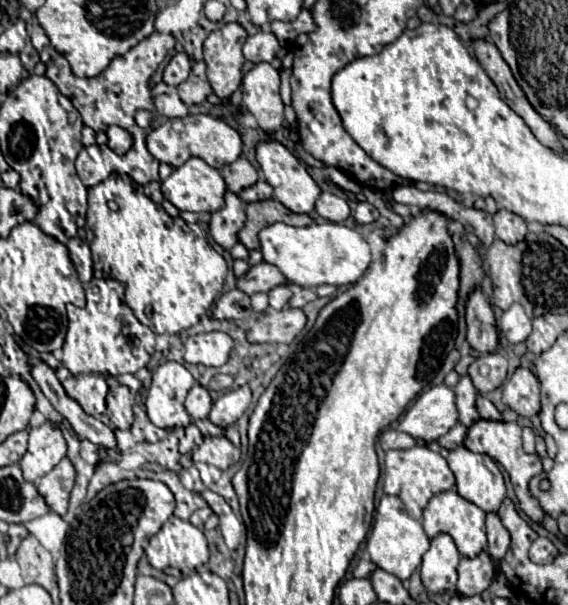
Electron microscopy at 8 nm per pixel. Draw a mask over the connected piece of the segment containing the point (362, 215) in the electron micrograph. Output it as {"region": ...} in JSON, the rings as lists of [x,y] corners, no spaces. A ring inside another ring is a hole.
{"region":[[[360,202],[358,208],[354,210],[354,218],[356,218],[358,224],[372,224],[372,222],[376,222],[380,218],[380,214],[378,214],[378,210],[372,204]]]}

